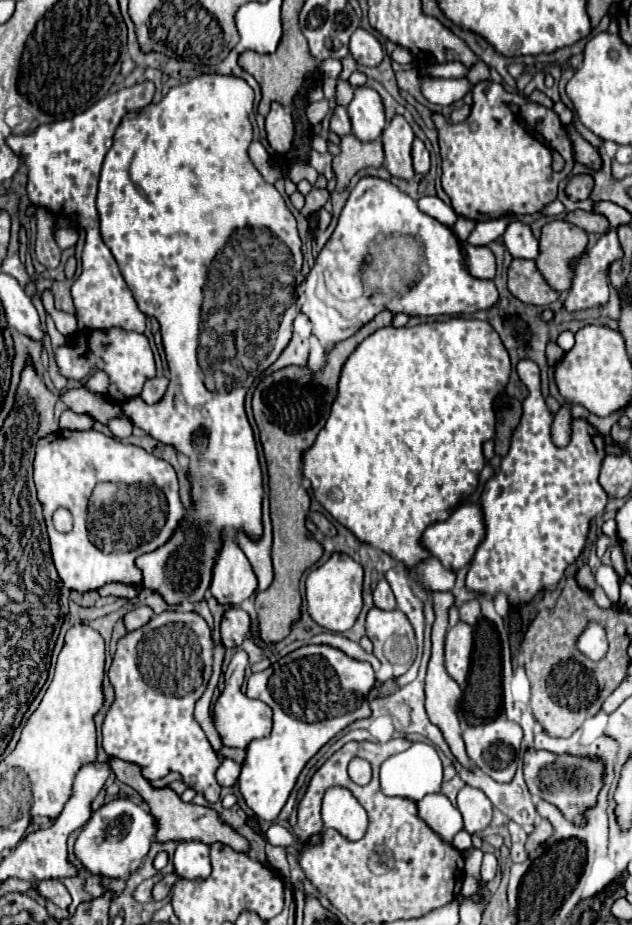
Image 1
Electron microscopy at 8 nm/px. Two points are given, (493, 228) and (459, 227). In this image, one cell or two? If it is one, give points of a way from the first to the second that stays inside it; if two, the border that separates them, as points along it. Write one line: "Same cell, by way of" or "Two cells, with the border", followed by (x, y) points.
Two cells, with the border (465, 242), (468, 239), (468, 236), (470, 236), (470, 234), (474, 231), (474, 228), (476, 227), (477, 223)

